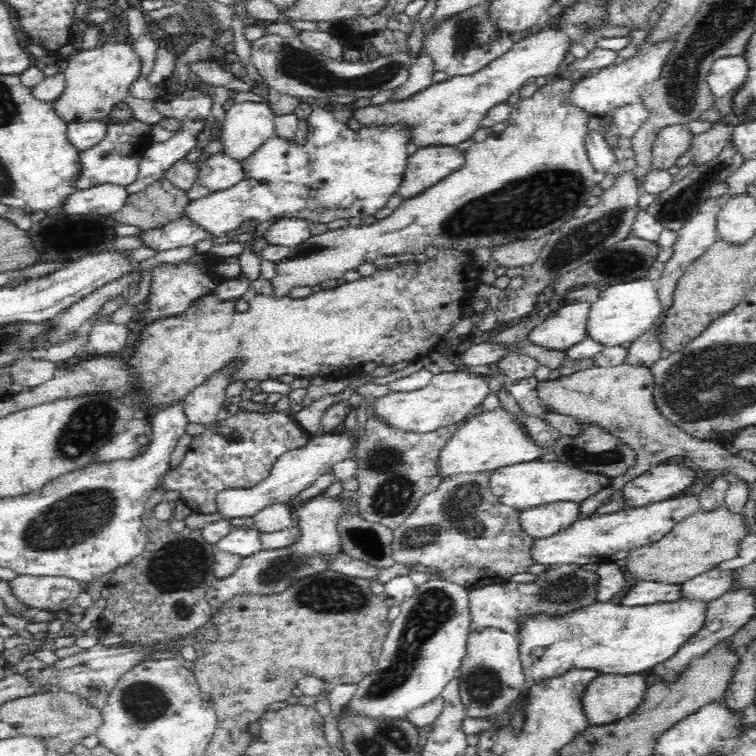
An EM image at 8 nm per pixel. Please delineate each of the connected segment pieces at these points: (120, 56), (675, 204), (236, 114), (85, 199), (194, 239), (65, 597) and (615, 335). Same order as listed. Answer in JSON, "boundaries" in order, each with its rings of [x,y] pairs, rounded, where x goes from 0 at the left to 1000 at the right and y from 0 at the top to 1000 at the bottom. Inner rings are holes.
{"boundaries":[[[[173,52],[153,53],[153,56],[138,56],[130,58],[122,66],[97,65],[94,63],[86,70],[82,91],[87,99],[87,119],[79,127],[71,143],[82,156],[86,156],[91,163],[111,161],[122,157],[138,157],[151,142],[163,135],[169,127],[169,116],[177,106],[185,103],[190,90],[190,79],[185,77],[185,71],[180,69],[180,63],[175,60]]],[[[966,180],[963,189],[944,209],[922,216],[918,225],[909,233],[894,238],[881,251],[866,257],[865,266],[853,278],[870,291],[877,300],[896,306],[906,299],[918,284],[923,283],[929,270],[937,267],[942,246],[960,241],[976,222],[984,220],[984,214],[987,214],[984,202],[972,190],[972,181]]],[[[331,132],[307,138],[292,171],[294,200],[320,214],[364,179],[364,159],[365,151],[354,138]]],[[[136,241],[122,249],[103,250],[87,267],[87,282],[143,284],[167,272],[172,253],[161,243]]],[[[243,284],[235,291],[214,298],[212,302],[188,306],[185,315],[193,320],[197,328],[222,331],[224,328],[238,328],[280,317],[286,310],[275,306],[267,296]]],[[[24,761],[9,770],[13,788],[25,799],[71,811],[90,804],[107,782],[102,770],[85,763]]],[[[857,365],[833,373],[802,377],[795,381],[794,389],[780,407],[776,437],[782,447],[803,458],[820,458],[854,440],[862,426],[872,419],[874,410],[869,372],[864,372]]]]}

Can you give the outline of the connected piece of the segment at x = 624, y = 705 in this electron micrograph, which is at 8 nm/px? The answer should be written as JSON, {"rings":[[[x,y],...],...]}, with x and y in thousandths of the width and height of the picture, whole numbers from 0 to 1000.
{"rings":[[[796,890],[780,902],[771,929],[784,959],[803,959],[833,947],[852,929],[857,905],[847,890]]]}

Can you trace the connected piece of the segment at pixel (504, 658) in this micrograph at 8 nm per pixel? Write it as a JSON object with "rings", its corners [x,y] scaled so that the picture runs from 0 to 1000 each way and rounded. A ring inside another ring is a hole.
{"rings":[[[630,828],[619,837],[615,858],[601,893],[614,947],[642,950],[669,937],[694,910],[685,844],[659,829]]]}

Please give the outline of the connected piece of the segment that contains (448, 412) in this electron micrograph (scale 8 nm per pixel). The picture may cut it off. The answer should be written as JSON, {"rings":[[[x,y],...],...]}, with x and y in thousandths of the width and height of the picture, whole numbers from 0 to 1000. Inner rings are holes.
{"rings":[[[587,492],[575,496],[569,508],[544,519],[519,519],[501,526],[499,548],[519,562],[537,569],[569,571],[611,560],[638,538],[648,521],[647,500],[624,492]]]}

